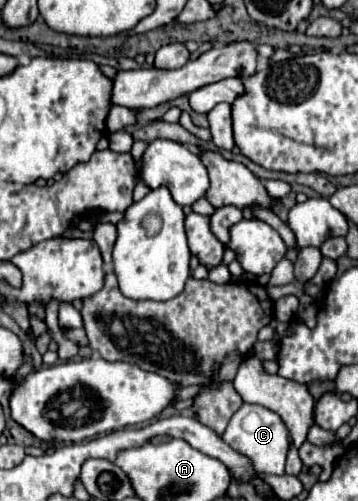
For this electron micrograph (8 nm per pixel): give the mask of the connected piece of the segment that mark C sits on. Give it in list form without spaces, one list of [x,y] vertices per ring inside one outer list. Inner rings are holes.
[[[243,403],[243,407],[231,417],[231,421],[223,433],[223,441],[229,447],[233,447],[235,451],[239,451],[241,455],[247,455],[247,459],[251,459],[255,471],[267,473],[267,475],[285,475],[285,461],[287,461],[287,453],[289,453],[289,433],[281,421],[281,417],[275,415],[273,411],[269,411],[261,405]]]

